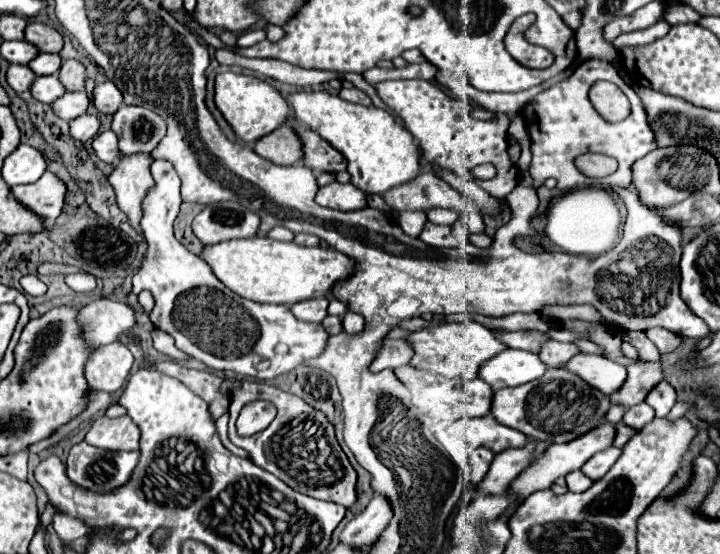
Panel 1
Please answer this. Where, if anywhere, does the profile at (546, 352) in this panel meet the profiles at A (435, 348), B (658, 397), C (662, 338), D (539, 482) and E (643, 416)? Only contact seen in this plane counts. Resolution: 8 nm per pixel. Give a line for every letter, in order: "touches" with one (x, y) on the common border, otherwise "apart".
A: apart
B: apart
C: apart
D: apart
E: apart

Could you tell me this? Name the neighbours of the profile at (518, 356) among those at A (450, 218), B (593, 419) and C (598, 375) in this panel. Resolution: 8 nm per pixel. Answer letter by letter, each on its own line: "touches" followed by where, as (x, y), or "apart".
A: apart
B: touches (521, 384)
C: apart

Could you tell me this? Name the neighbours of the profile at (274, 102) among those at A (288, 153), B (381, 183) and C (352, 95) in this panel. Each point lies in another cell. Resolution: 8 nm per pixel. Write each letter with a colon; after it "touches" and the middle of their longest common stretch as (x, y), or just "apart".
A: touches (269, 132)
B: touches (289, 105)
C: apart

